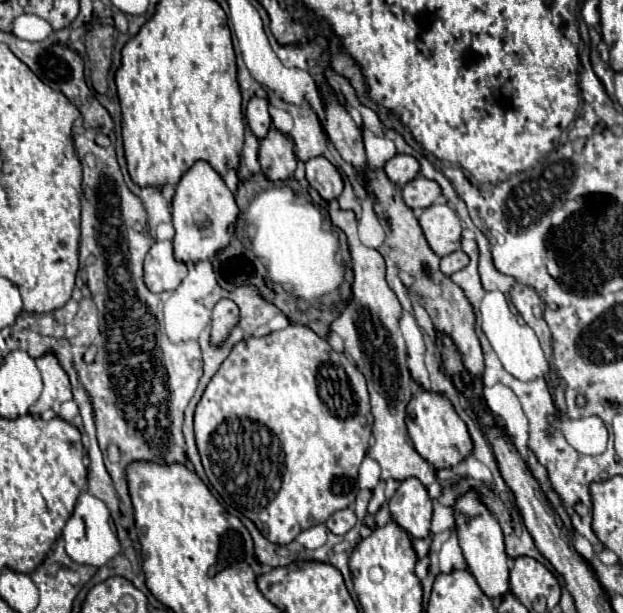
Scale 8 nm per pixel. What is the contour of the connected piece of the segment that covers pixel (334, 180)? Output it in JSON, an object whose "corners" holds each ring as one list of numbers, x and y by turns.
{"corners":[[312,158,306,162,306,180,318,190,324,200,338,198,344,188,340,172,326,158]]}

